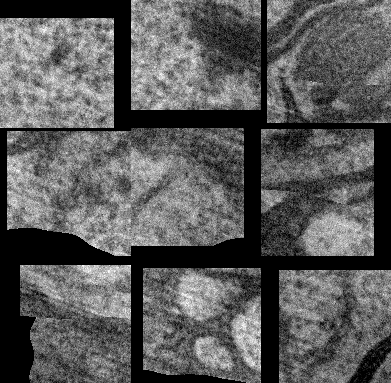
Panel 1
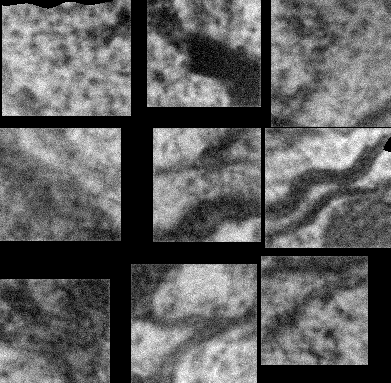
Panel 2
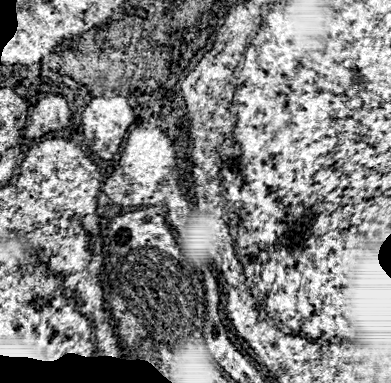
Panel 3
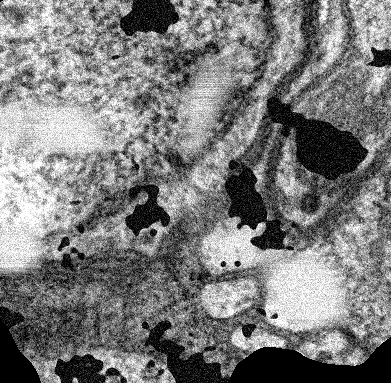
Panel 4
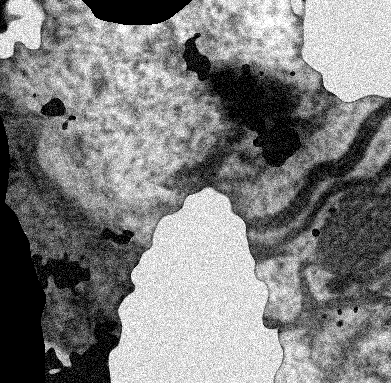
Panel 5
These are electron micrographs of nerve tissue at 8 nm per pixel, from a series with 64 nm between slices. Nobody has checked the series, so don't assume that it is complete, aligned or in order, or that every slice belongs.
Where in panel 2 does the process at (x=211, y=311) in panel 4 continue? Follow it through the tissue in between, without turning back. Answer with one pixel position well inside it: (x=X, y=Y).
(x=142, y=349)

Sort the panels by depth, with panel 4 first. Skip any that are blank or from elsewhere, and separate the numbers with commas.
4, 3, 1, 5, 2

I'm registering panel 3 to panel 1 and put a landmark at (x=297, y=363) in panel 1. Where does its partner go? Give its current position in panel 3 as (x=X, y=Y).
(x=262, y=273)

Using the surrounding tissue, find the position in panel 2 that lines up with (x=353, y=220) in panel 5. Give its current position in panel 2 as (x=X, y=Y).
(x=358, y=222)

